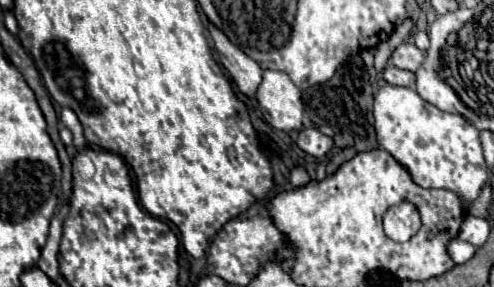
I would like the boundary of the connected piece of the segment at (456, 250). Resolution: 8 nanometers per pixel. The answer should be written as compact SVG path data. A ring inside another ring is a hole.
M453 238L447 244L447 250L449 250L449 256L451 256L451 260L455 264L463 264L463 262L467 262L475 254L475 246L469 244L469 242L463 242L459 238Z

